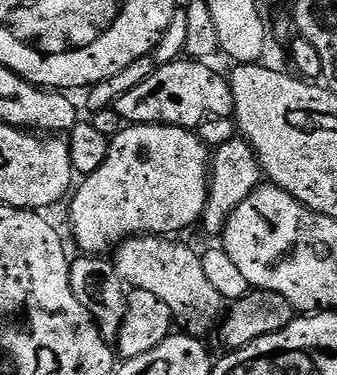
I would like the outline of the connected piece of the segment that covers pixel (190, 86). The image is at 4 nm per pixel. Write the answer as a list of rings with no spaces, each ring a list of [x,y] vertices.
[[[180,59],[156,66],[145,79],[119,96],[113,109],[128,124],[160,124],[196,130],[207,118],[230,118],[235,111],[230,82],[214,73],[210,64],[200,60]]]

